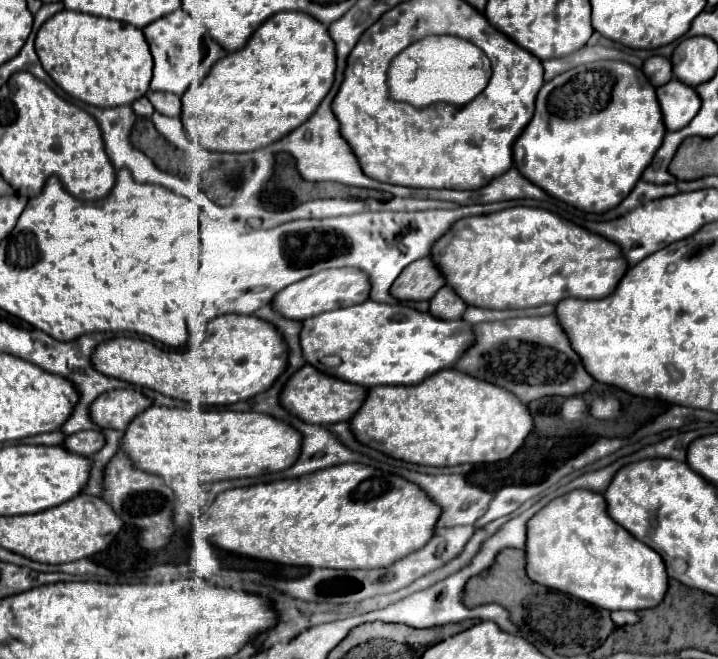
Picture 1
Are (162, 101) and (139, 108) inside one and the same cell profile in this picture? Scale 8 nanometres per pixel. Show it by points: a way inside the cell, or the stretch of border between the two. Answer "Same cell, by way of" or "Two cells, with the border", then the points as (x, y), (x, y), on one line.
Two cells, with the border (146, 96), (151, 101), (151, 104), (153, 105), (153, 108), (155, 108), (156, 111)

